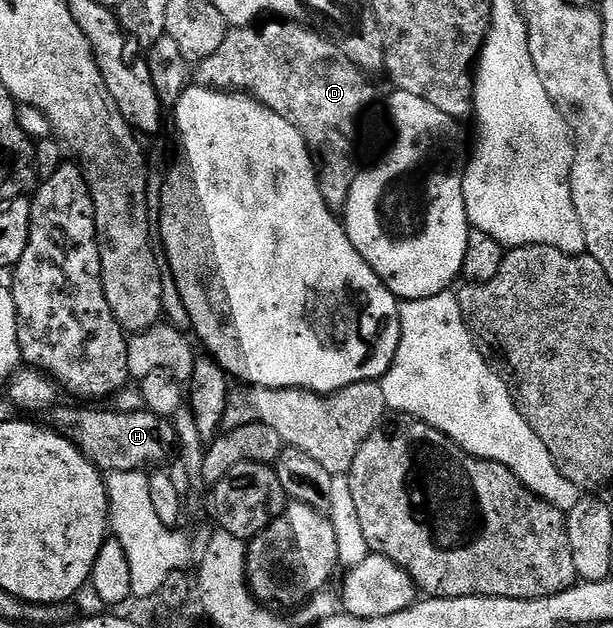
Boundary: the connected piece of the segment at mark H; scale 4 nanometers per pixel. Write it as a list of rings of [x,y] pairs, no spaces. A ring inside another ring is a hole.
[[[57,405],[47,412],[47,426],[58,434],[65,435],[101,473],[152,469],[164,465],[177,450],[177,435],[171,422],[149,409],[90,411],[86,405],[64,406]]]

